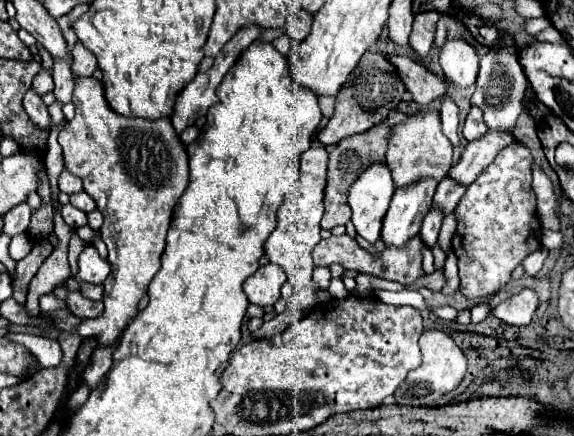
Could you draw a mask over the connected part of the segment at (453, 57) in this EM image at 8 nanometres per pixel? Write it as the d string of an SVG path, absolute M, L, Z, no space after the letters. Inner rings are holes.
M448 39L440 47L440 65L444 75L458 87L470 87L476 83L478 73L478 51L464 39Z

